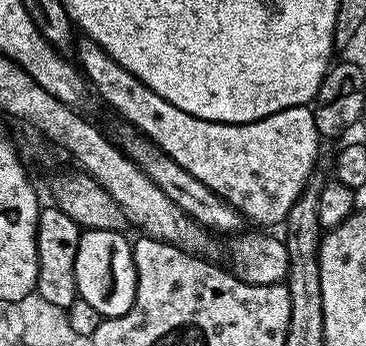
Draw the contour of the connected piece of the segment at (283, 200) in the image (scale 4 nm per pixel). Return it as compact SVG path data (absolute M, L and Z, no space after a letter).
M82 36L74 44L76 62L87 77L93 91L110 106L128 125L141 136L153 140L182 170L194 174L198 182L210 186L214 194L221 196L230 206L242 213L245 221L256 224L280 224L288 219L294 202L309 187L312 171L316 168L316 159L320 156L322 137L315 128L315 114L311 107L299 104L286 110L278 110L278 114L270 114L261 120L249 124L223 124L213 120L203 120L194 114L186 114L186 110L178 110L166 98L162 98L146 82L142 82L126 66L113 59L108 52L102 50L92 39Z

